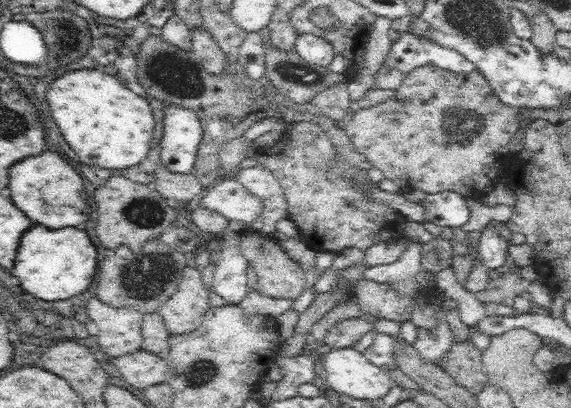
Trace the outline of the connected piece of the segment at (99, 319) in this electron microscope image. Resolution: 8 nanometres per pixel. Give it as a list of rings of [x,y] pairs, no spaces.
[[[96,296],[87,304],[87,315],[98,325],[101,351],[110,359],[140,350],[144,313],[133,308],[114,309]]]

